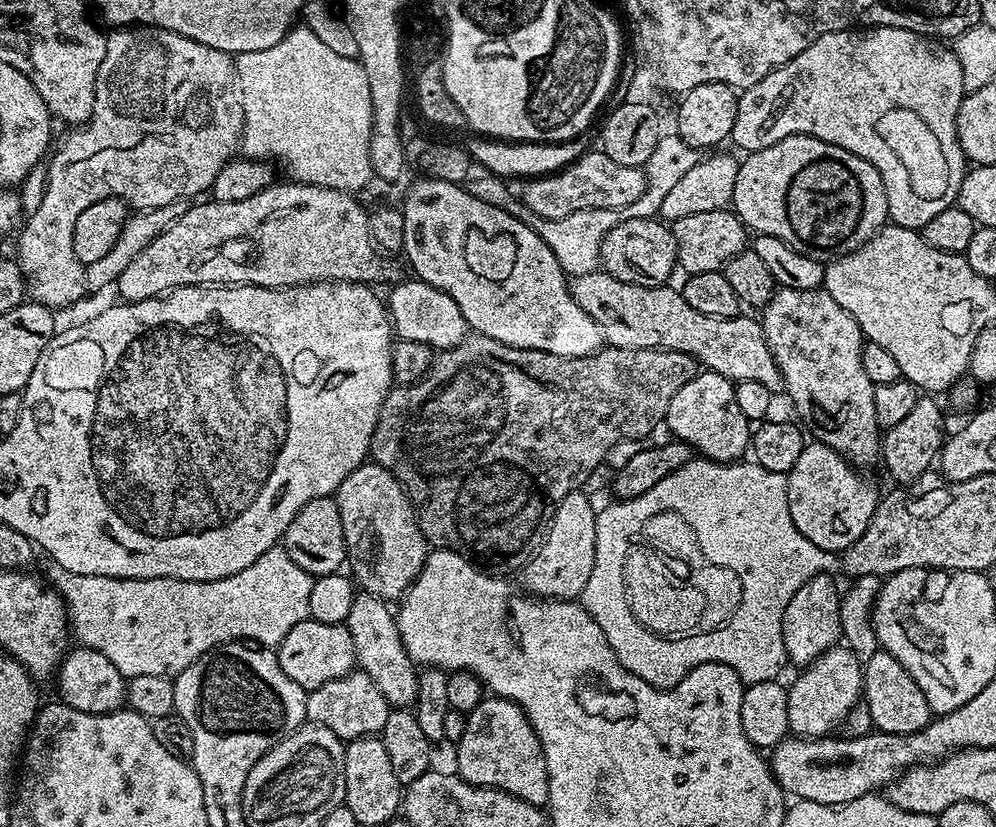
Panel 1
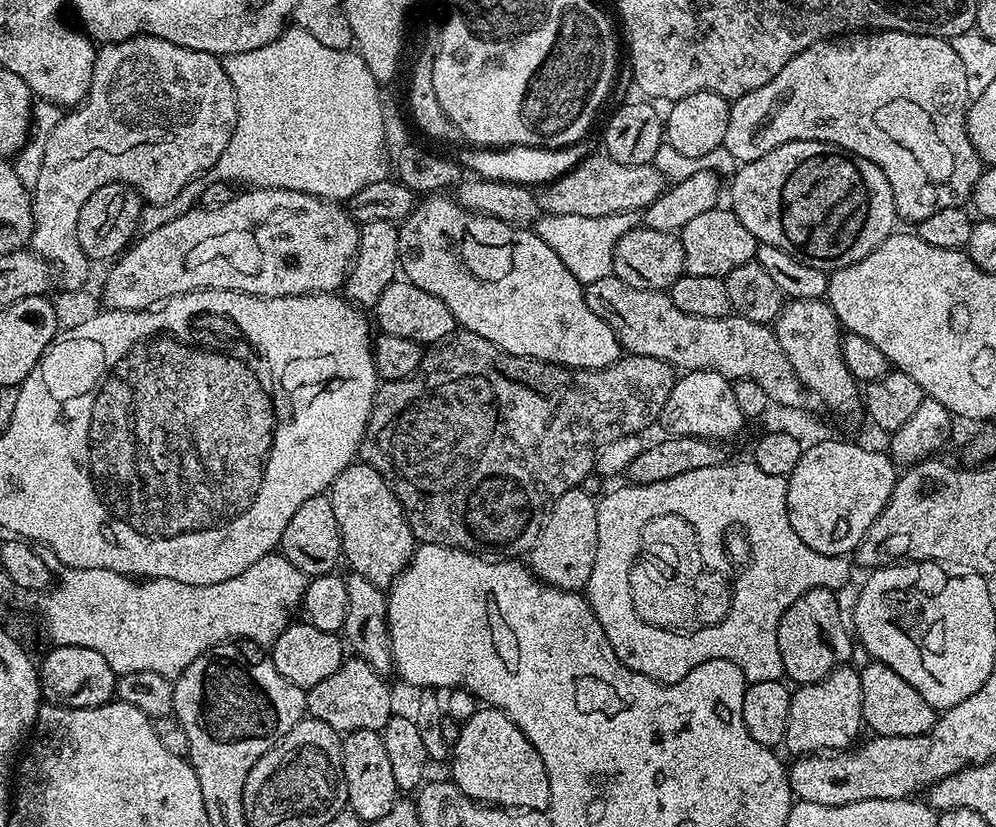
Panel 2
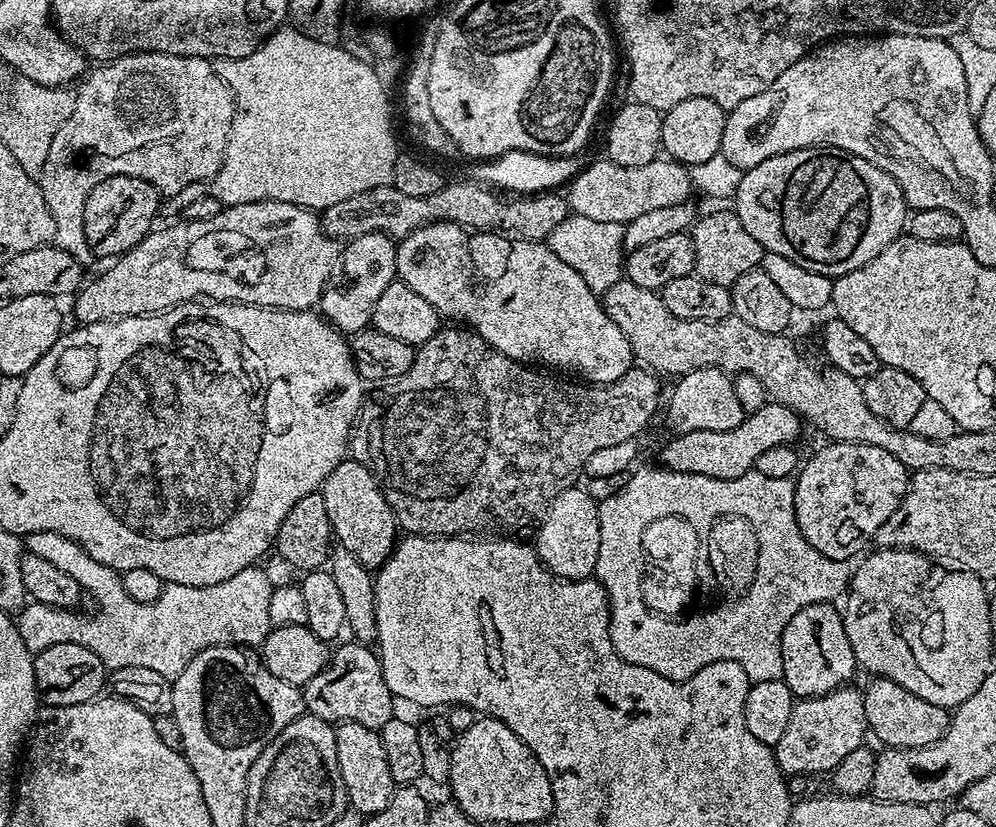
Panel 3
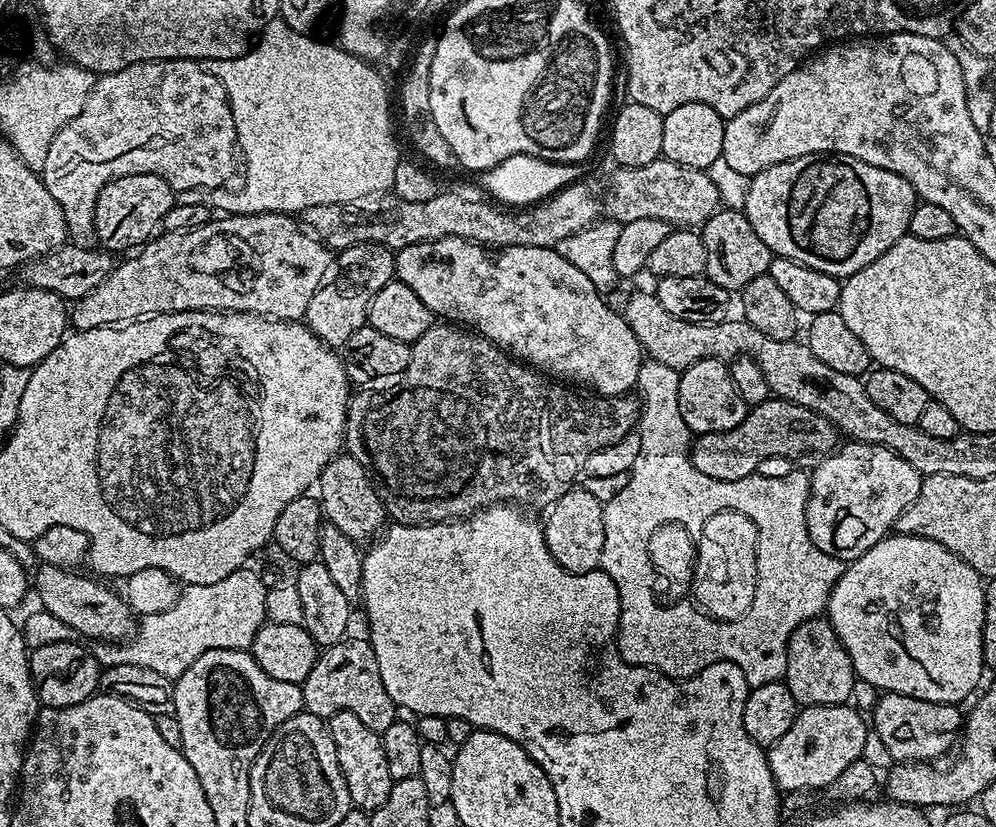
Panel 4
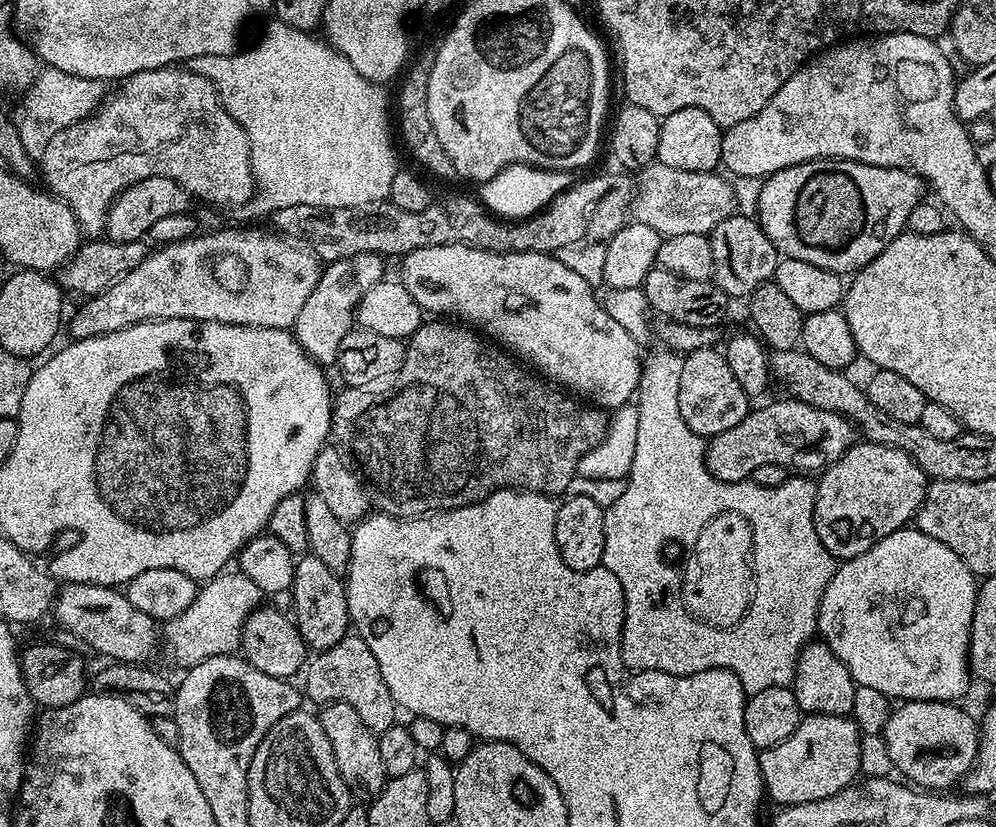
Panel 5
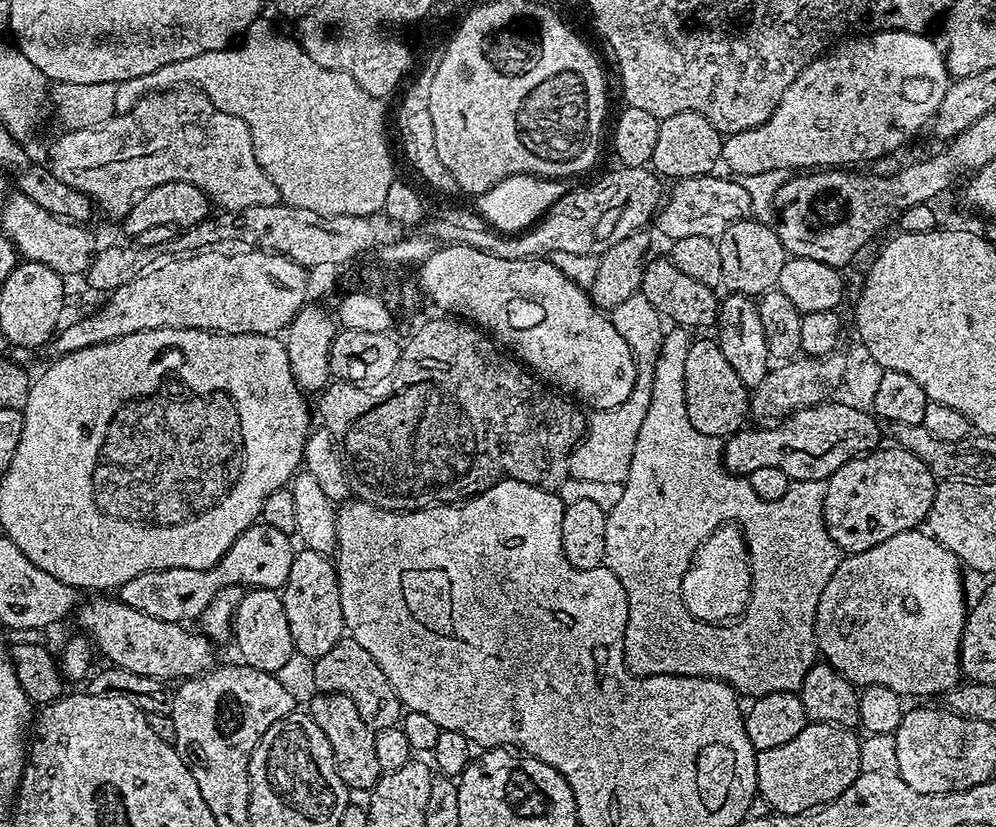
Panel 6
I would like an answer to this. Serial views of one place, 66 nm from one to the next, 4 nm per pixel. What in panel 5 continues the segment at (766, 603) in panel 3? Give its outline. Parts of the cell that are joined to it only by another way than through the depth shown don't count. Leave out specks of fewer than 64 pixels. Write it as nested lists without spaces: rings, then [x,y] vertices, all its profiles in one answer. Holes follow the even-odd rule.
[[[667,346],[652,348],[649,352],[647,349],[643,353],[640,365],[640,387],[638,389],[638,442],[634,445],[634,462],[630,466],[626,477],[626,494],[622,494],[622,498],[618,498],[618,502],[614,502],[614,506],[610,506],[604,513],[606,542],[604,543],[604,563],[602,566],[606,570],[610,570],[610,574],[614,574],[614,578],[618,578],[618,582],[622,582],[622,590],[624,591],[624,628],[620,631],[622,662],[634,672],[660,672],[660,666],[664,666],[664,671],[666,670],[668,654],[664,650],[658,650],[660,646],[658,646],[656,630],[658,628],[670,628],[674,624],[676,614],[682,614],[682,609],[677,606],[660,608],[660,574],[662,578],[662,553],[664,547],[670,538],[675,536],[687,537],[690,526],[708,519],[708,517],[712,516],[712,512],[720,512],[720,508],[740,508],[741,510],[746,510],[747,516],[752,516],[752,520],[756,524],[756,572],[760,572],[760,593],[757,595],[756,604],[752,607],[751,616],[748,616],[748,619],[744,621],[744,626],[736,632],[736,636],[740,636],[738,640],[742,640],[740,646],[744,646],[744,656],[736,658],[736,662],[734,662],[736,669],[734,669],[733,673],[738,674],[745,693],[748,694],[761,692],[767,688],[786,688],[791,685],[792,679],[796,676],[796,663],[800,657],[801,650],[803,650],[805,644],[809,643],[817,635],[816,619],[822,602],[822,594],[838,567],[837,557],[832,556],[830,550],[826,550],[826,546],[822,546],[822,538],[818,538],[818,530],[814,522],[817,481],[804,474],[792,474],[789,475],[786,482],[782,482],[773,488],[767,488],[766,486],[758,486],[751,478],[739,480],[738,482],[722,482],[718,478],[714,478],[714,474],[710,474],[710,470],[704,461],[705,437],[694,434],[694,430],[690,430],[690,426],[686,426],[686,422],[682,422],[682,414],[678,410],[678,386],[682,379],[683,365],[684,356]]]

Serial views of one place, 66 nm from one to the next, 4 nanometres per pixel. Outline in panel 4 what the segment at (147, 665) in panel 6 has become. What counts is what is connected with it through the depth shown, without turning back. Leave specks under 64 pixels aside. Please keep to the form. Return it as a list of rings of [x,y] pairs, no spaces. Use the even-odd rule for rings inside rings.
[[[41,563],[34,572],[34,596],[40,599],[39,607],[54,614],[60,622],[73,632],[81,632],[92,640],[124,642],[133,635],[134,613],[129,601],[116,592],[111,592],[99,579],[91,580],[88,576],[79,576],[67,567],[59,564]]]

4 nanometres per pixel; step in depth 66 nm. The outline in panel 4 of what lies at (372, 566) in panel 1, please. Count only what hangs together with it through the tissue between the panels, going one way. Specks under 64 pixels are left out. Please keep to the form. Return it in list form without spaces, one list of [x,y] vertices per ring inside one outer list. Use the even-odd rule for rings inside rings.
[[[337,454],[322,470],[318,481],[318,499],[327,523],[338,526],[351,540],[368,542],[385,527],[384,504],[369,469],[349,454]]]

